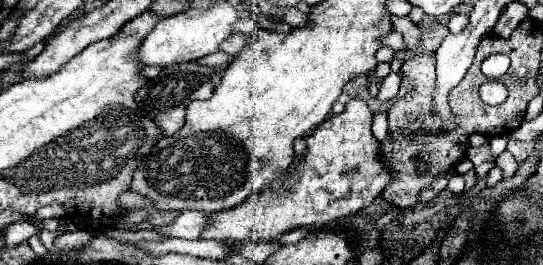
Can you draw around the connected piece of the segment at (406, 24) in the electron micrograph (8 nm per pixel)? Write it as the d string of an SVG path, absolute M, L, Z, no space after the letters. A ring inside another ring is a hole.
M396 16L392 18L392 24L394 24L394 30L404 36L404 48L414 48L416 42L420 40L418 26L410 18L396 18Z

